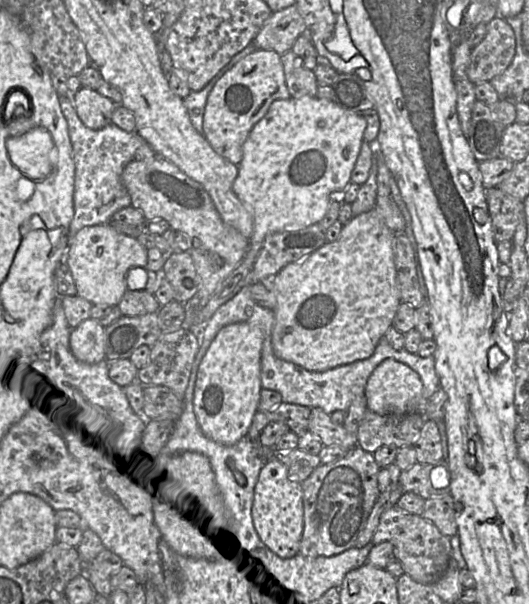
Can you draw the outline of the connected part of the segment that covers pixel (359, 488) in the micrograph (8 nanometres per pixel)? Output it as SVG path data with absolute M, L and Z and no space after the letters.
M359 446L344 458L320 464L301 483L303 490L304 528L299 554L309 557L333 556L355 546L380 495L378 473L381 467L373 454Z

